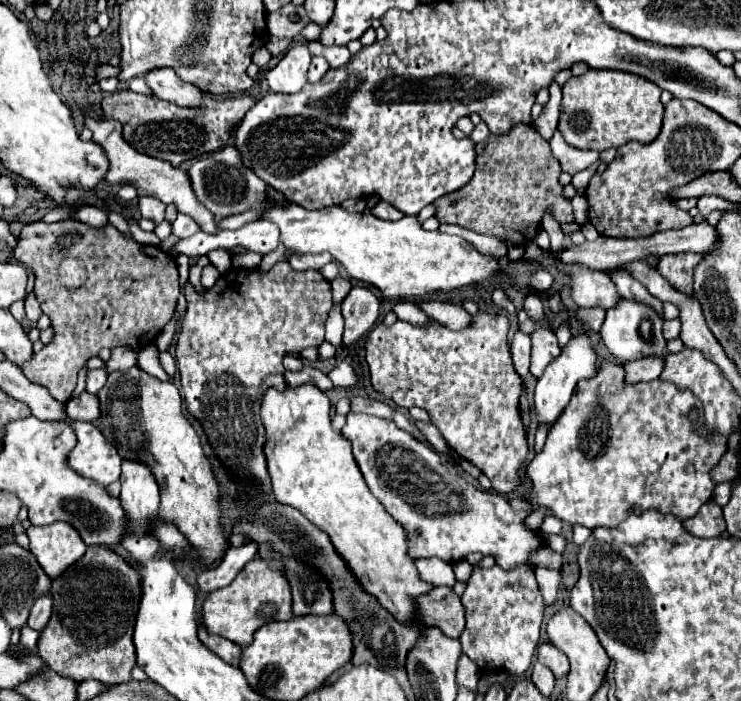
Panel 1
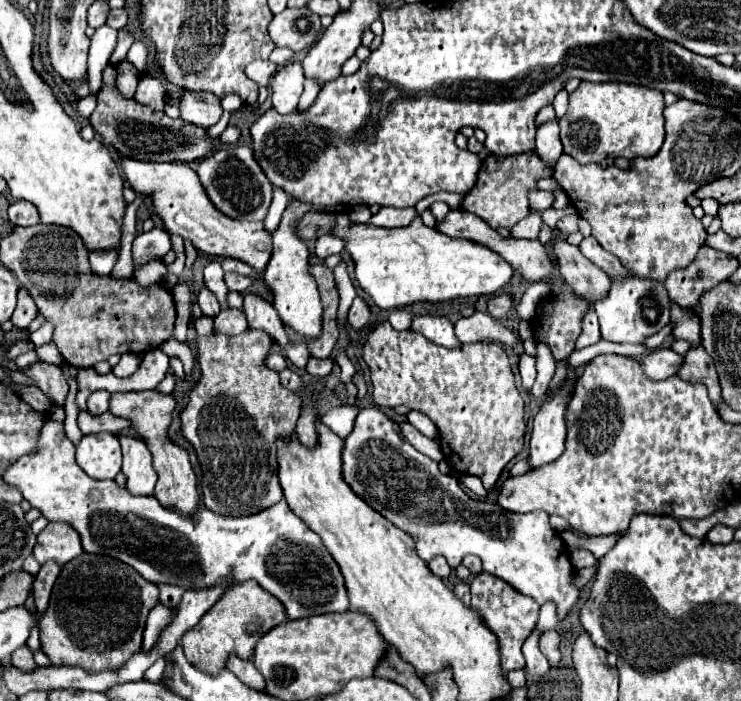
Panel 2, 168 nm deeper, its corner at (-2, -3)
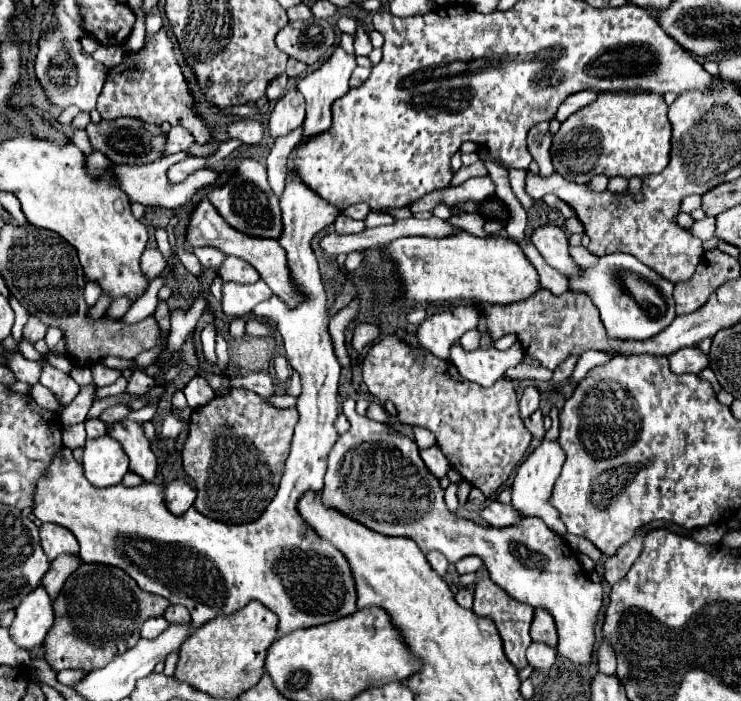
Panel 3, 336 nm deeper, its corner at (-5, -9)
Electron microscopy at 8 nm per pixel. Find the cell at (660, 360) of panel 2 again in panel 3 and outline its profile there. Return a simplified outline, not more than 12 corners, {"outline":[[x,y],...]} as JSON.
{"outline":[[695,346],[669,356],[675,374],[697,374],[709,358]]}

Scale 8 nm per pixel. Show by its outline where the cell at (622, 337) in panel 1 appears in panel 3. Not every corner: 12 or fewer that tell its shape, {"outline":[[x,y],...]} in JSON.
{"outline":[[631,254],[569,278],[607,336],[649,340],[675,320],[673,284]]}

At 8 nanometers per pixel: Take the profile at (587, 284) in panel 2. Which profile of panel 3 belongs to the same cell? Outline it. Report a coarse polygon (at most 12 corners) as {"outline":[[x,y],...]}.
{"outline":[[537,228],[531,242],[545,262],[563,276],[575,276],[563,228]]}

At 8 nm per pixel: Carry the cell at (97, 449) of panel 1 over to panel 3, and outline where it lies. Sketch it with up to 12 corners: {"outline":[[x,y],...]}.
{"outline":[[109,434],[85,442],[93,486],[119,484],[129,460]]}

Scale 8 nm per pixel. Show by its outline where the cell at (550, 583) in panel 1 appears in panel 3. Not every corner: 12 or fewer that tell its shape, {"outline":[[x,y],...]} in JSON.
{"outline":[[541,642],[527,648],[535,670],[549,670],[557,652]]}

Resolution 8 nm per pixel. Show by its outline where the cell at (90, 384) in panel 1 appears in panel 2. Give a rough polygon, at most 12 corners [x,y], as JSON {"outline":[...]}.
{"outline":[[104,390],[88,398],[88,412],[100,416],[108,410],[110,394]]}

